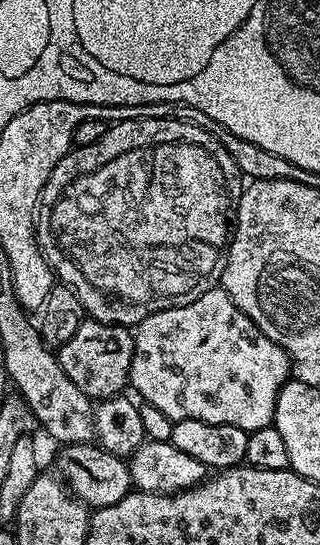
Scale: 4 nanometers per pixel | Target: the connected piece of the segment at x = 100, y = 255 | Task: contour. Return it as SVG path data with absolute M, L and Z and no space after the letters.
M134 117L122 118L114 122L113 127L106 135L98 137L94 143L86 147L74 146L69 154L63 156L55 165L55 169L49 174L47 184L50 192L57 191L53 195L53 208L49 211L49 227L53 230L53 239L61 250L61 259L65 264L56 268L55 275L62 284L73 288L73 292L79 297L79 301L85 306L86 316L99 320L101 323L118 323L120 327L132 328L142 323L153 311L171 309L171 299L185 295L187 291L199 293L201 289L210 290L215 281L207 279L218 278L223 266L223 253L228 248L231 238L231 228L237 217L237 206L241 200L243 190L243 176L237 170L235 161L227 149L218 141L212 130L195 123L185 123L181 119L143 119Z

